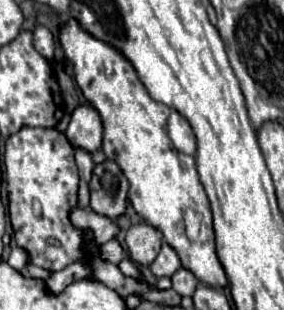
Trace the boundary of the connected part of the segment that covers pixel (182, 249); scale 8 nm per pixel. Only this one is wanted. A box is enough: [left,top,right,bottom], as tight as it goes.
[59,19,227,289]

